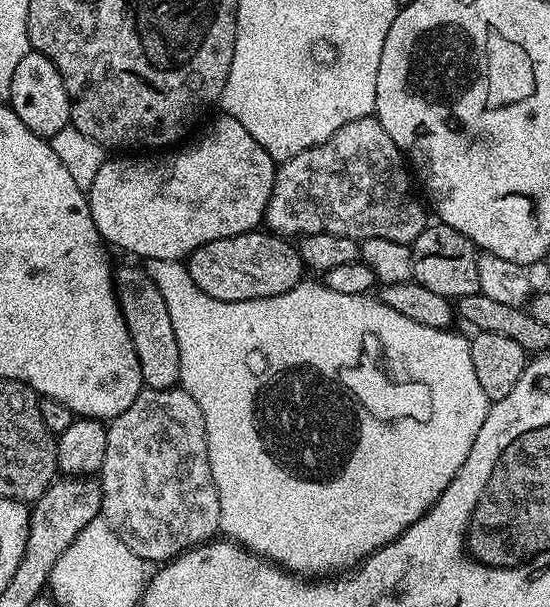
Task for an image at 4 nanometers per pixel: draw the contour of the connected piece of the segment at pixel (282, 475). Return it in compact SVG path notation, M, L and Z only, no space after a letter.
M147 258L144 269L148 276L152 276L152 284L160 288L160 296L164 296L164 304L168 304L168 316L172 316L172 332L176 332L176 344L180 348L181 389L186 390L192 400L200 404L200 412L204 412L208 460L212 480L216 480L216 492L220 496L220 530L227 539L246 547L253 554L270 559L292 574L334 576L347 568L357 567L363 558L370 557L375 550L403 534L430 509L444 488L448 488L460 464L468 460L476 432L480 432L480 424L484 424L492 403L484 396L480 380L476 380L467 335L454 334L453 329L441 330L428 328L428 324L416 324L416 320L400 316L396 308L388 308L381 297L332 292L321 281L303 280L296 288L280 296L229 302L216 300L216 296L208 296L208 292L200 292L185 261Z

